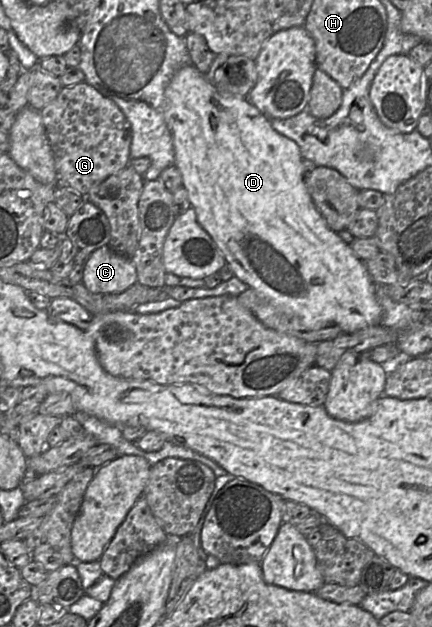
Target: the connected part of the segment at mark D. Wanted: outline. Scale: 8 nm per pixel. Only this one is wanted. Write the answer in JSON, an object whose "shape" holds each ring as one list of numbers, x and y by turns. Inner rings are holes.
{"shape":[[193,64,186,65,175,73,165,89,164,96,164,115,172,135,175,151,173,165,181,173,182,185,188,193,188,198,195,210,198,223,216,243,234,275,273,304,283,310,289,310,309,329,337,325,341,329,341,333,350,334,380,324,382,308,376,297,377,285,371,279,364,261,357,257,349,244,344,242,337,232,328,227,313,203,304,181,303,158,298,145,275,131,271,126,270,118,261,113,247,98,221,96,207,81,205,74,198,71]]}

